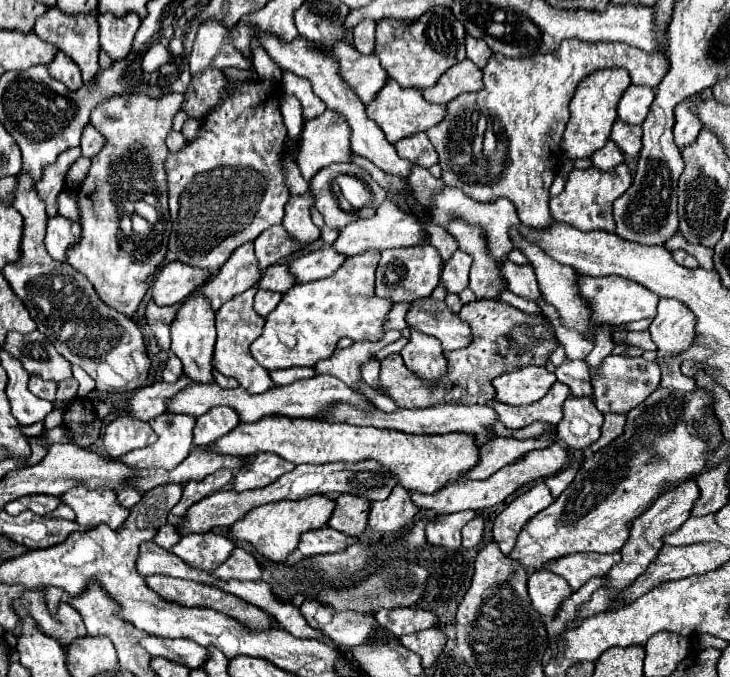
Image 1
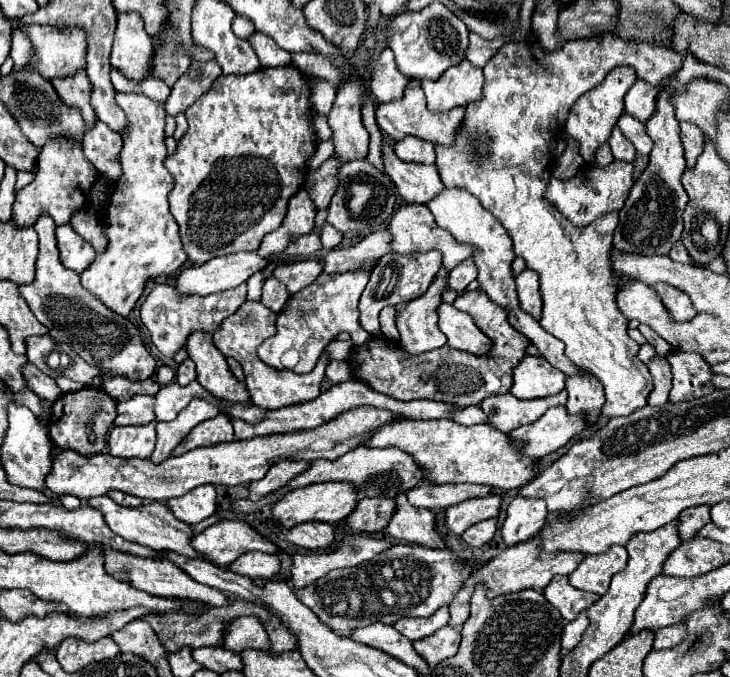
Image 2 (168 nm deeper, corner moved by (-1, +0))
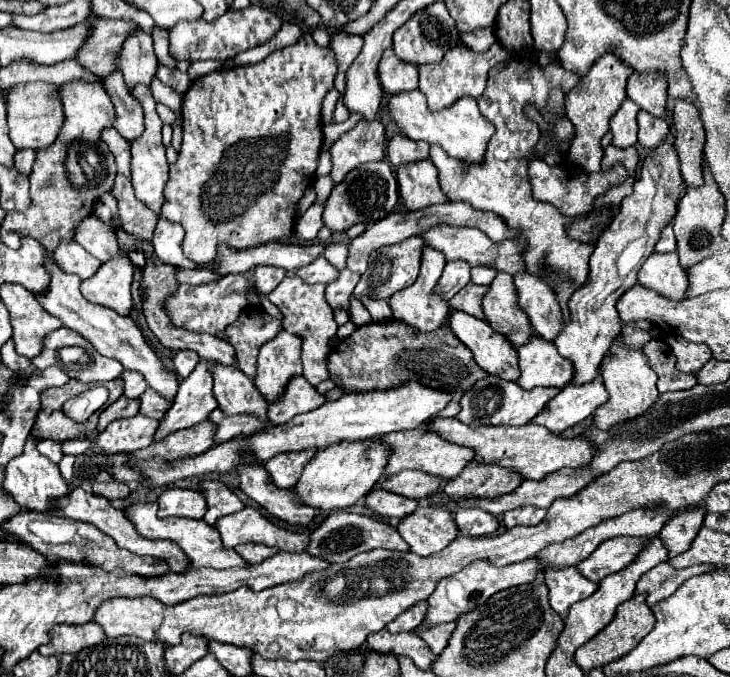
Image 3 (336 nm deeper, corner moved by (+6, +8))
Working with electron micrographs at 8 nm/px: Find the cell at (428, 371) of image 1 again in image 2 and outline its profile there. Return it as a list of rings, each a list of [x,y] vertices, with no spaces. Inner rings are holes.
[[[441,272],[439,276],[435,276],[431,288],[427,288],[423,296],[411,300],[397,312],[395,322],[401,332],[399,346],[409,354],[429,352],[447,344],[447,338],[437,326],[439,318],[435,312],[435,308],[439,308],[439,304],[443,302],[441,296],[445,288],[447,288],[447,276]]]

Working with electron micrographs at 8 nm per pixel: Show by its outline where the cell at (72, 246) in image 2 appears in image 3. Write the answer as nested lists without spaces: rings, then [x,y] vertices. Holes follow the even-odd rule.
[[[62,240],[56,248],[54,248],[54,262],[70,274],[76,274],[80,278],[88,278],[92,276],[92,272],[96,272],[96,268],[102,264],[100,260],[92,258],[84,248],[80,248],[80,244],[76,244],[76,240]]]

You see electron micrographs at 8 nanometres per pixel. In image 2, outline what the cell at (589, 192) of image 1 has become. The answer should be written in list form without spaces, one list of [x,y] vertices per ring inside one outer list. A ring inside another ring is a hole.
[[[615,160],[607,168],[597,168],[597,166],[587,166],[579,170],[577,176],[569,180],[559,180],[551,178],[545,198],[575,226],[587,226],[593,220],[613,212],[621,210],[625,204],[625,198],[629,196],[629,190],[633,186],[633,164],[631,162],[621,162]]]

